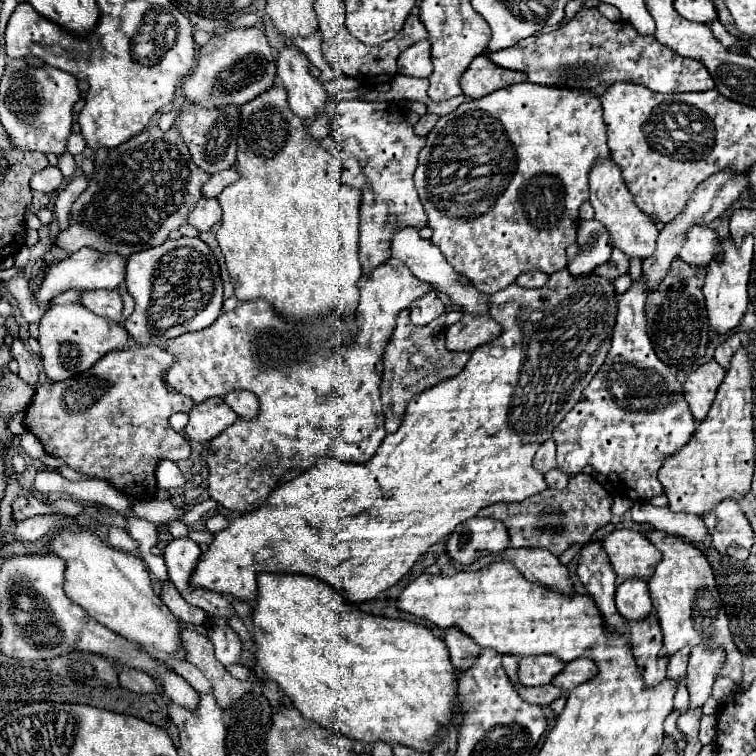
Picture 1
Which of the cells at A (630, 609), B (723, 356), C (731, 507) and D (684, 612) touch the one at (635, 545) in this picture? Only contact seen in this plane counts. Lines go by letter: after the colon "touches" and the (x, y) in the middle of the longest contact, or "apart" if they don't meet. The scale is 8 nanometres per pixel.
A: touches (634, 577)
B: apart
C: apart
D: touches (658, 550)

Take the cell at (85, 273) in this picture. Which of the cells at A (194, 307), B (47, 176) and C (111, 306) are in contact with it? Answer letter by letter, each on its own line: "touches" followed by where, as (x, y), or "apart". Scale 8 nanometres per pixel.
A: touches (125, 270)
B: apart
C: touches (99, 288)

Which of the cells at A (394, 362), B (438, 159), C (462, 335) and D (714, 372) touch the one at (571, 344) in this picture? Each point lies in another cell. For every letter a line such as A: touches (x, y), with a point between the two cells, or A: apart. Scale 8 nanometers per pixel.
A: touches (427, 389)
B: touches (557, 270)
C: touches (493, 338)
D: apart

